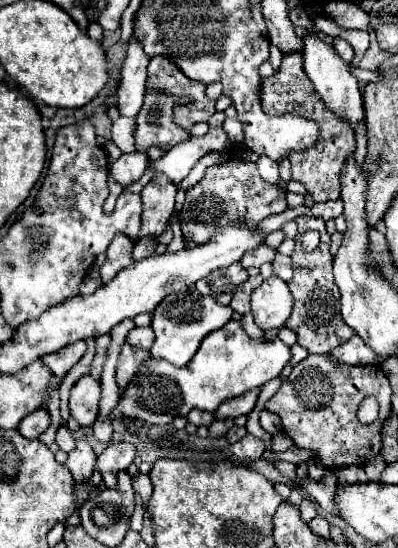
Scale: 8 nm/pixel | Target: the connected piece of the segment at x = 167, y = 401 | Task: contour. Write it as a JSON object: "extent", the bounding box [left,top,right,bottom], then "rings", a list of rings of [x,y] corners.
{"extent":[112,320,290,424],"rings":[[[230,320],[224,328],[210,332],[202,340],[196,356],[182,368],[166,360],[148,360],[140,376],[128,386],[128,392],[120,396],[112,418],[140,418],[148,424],[170,424],[172,418],[186,416],[192,408],[214,412],[222,400],[242,396],[280,376],[290,358],[290,348],[280,338],[250,338],[240,322]]]}

